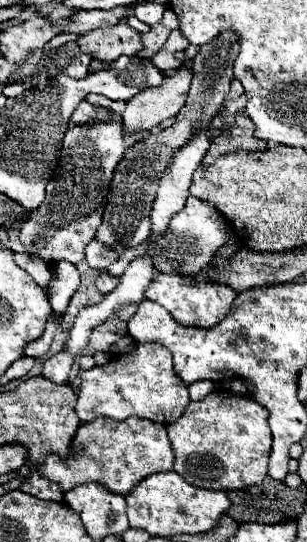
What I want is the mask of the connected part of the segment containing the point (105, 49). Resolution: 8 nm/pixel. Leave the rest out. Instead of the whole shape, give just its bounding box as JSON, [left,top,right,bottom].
[78,21,142,61]

